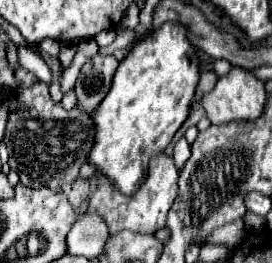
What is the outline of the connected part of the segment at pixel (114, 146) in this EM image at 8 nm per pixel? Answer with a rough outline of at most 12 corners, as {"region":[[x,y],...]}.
{"region":[[142,37],[92,115],[88,163],[124,195],[186,121],[200,61]]}

